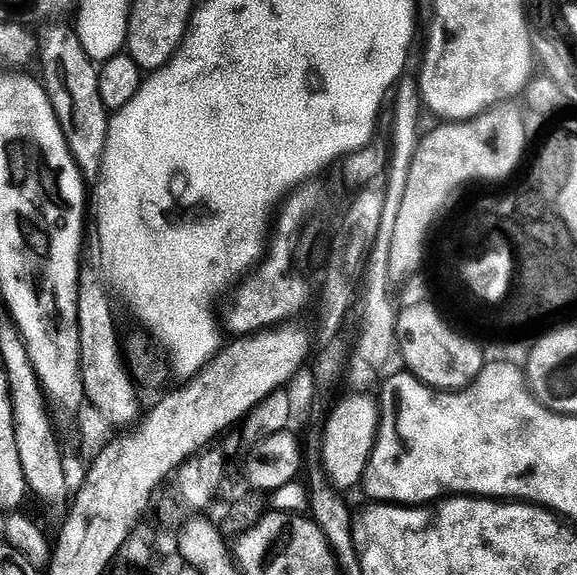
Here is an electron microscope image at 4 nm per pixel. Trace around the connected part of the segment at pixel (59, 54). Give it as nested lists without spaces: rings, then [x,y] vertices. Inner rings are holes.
[[[49,23],[42,33],[39,33],[39,62],[45,68],[43,84],[45,94],[49,96],[50,103],[53,104],[53,111],[57,116],[57,122],[63,135],[65,143],[69,148],[69,154],[73,156],[73,162],[77,165],[77,170],[86,182],[93,183],[100,175],[101,161],[104,159],[104,147],[109,141],[109,122],[111,120],[110,110],[105,108],[103,99],[99,95],[97,74],[98,66],[83,51],[83,43],[79,43],[79,35],[76,28],[69,23]]]

